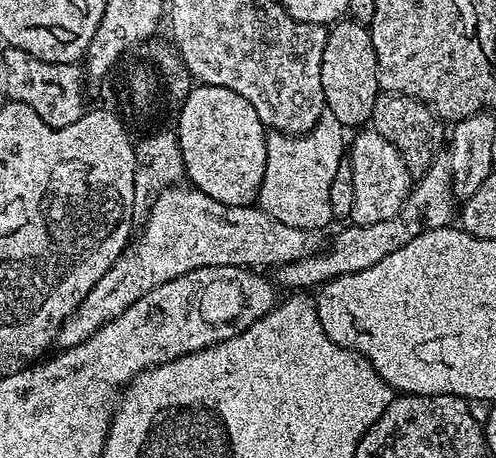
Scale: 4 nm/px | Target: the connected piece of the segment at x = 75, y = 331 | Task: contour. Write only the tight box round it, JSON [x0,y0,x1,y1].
[57,184,316,349]

